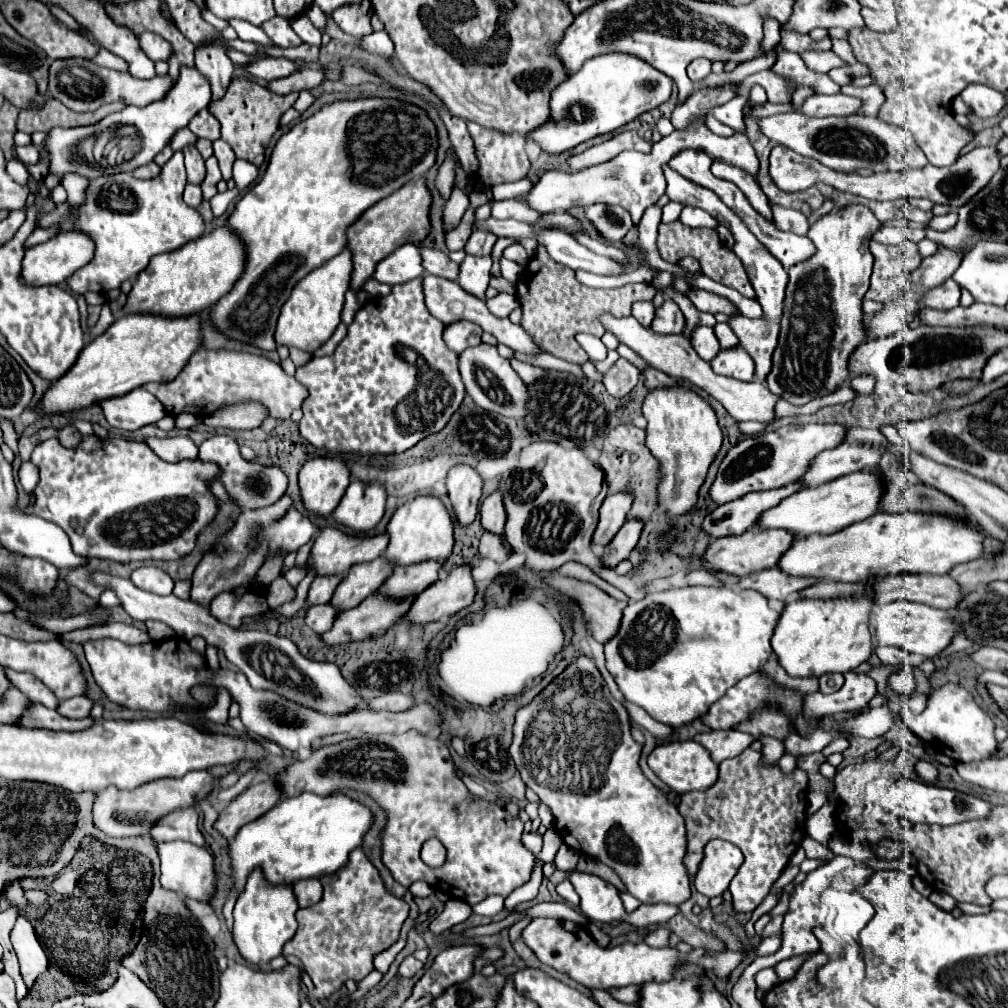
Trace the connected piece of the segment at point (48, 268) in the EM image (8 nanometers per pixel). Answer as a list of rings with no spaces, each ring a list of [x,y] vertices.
[[[66,232],[66,234],[58,234],[54,238],[50,238],[44,244],[32,246],[26,250],[26,256],[22,260],[22,272],[20,278],[26,286],[48,286],[48,284],[60,284],[64,282],[68,276],[72,276],[72,272],[76,272],[78,268],[82,268],[86,264],[88,258],[92,258],[94,254],[94,244],[88,236],[84,236],[82,232]]]

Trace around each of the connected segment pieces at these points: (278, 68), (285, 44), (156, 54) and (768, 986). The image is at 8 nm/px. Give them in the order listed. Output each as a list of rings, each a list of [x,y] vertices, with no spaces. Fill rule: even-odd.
[[[268,58],[268,60],[256,60],[254,64],[246,66],[246,72],[262,80],[274,80],[290,76],[292,72],[296,72],[296,66],[286,58]]]
[[[274,16],[272,20],[268,20],[268,24],[262,26],[262,30],[280,46],[280,48],[296,48],[302,44],[302,40],[298,38],[298,34],[290,28],[288,20]]]
[[[144,32],[142,34],[142,50],[148,54],[150,60],[158,62],[158,60],[168,60],[172,48],[170,44],[162,38],[162,36],[156,36],[152,32]]]
[[[766,968],[766,970],[762,970],[762,972],[756,974],[756,984],[762,990],[772,990],[778,982],[780,982],[780,978],[778,978],[778,974],[776,974],[774,968]]]

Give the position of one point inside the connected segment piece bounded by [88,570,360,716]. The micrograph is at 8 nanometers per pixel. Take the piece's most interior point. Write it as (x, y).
(273, 662)

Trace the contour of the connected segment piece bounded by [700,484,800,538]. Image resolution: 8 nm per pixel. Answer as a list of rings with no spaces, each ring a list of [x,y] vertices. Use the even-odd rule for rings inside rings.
[[[788,484],[784,488],[776,488],[768,492],[752,492],[738,500],[732,500],[724,506],[718,506],[712,514],[708,514],[700,530],[706,532],[710,538],[740,536],[756,524],[758,516],[764,510],[774,508],[782,498],[794,494],[796,490],[800,490],[798,484]]]

